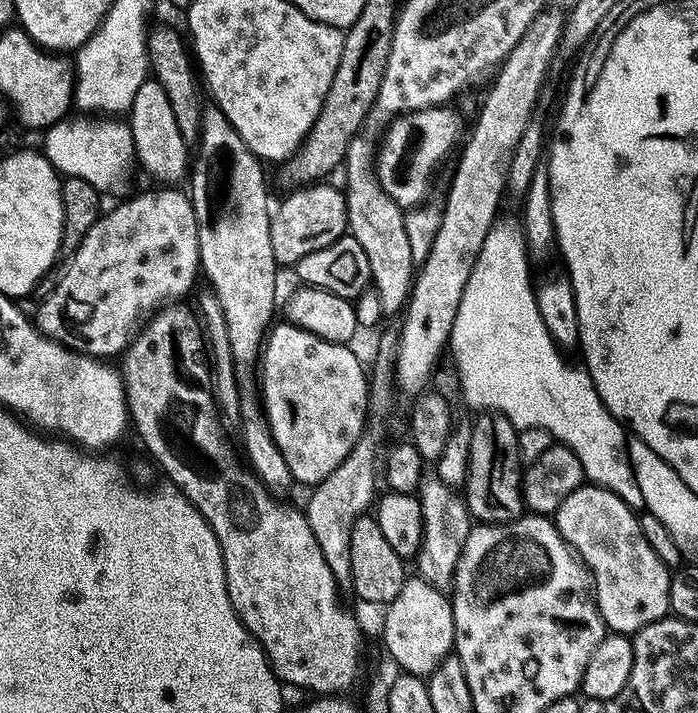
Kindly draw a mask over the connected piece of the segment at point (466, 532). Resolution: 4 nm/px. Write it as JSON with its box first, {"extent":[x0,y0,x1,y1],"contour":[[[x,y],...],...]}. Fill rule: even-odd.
{"extent":[416,477,474,590],"contour":[[[437,477],[423,479],[418,489],[418,499],[423,506],[424,538],[416,556],[421,579],[434,587],[446,590],[455,581],[457,564],[460,561],[464,544],[474,527],[474,521],[465,499]]]}

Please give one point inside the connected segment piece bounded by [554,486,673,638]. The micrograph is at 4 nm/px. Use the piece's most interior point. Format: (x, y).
(632, 585)

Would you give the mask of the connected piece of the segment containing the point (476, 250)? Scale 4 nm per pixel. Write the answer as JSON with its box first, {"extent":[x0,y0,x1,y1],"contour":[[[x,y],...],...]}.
{"extent":[396,26,551,398],"contour":[[[536,26],[529,29],[528,35],[520,40],[519,47],[513,50],[499,69],[500,77],[480,114],[478,140],[470,156],[461,162],[454,188],[448,194],[446,206],[443,205],[442,230],[438,230],[438,238],[434,238],[434,250],[430,250],[430,258],[419,265],[412,285],[412,295],[403,317],[404,332],[399,333],[400,349],[396,351],[399,391],[409,392],[412,398],[419,397],[433,383],[438,372],[436,363],[449,347],[470,274],[474,274],[474,266],[486,246],[486,238],[498,223],[496,211],[506,197],[516,147],[530,124],[540,91],[549,79],[551,61],[539,60],[525,49],[535,44],[540,36],[539,30]]]}

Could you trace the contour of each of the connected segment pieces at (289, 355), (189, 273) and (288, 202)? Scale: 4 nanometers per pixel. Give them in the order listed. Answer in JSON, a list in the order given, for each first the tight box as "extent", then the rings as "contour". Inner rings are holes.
[{"extent":[262,322,370,486],"contour":[[[291,322],[277,323],[262,348],[264,407],[272,436],[297,485],[315,486],[330,478],[350,458],[368,423],[370,376],[351,347],[331,344]]]},{"extent":[34,186,201,358],"contour":[[[168,186],[165,192],[148,192],[145,196],[140,196],[137,200],[133,198],[125,199],[112,213],[101,215],[99,222],[92,227],[90,234],[86,234],[86,238],[81,242],[80,248],[71,257],[72,265],[64,272],[64,277],[56,284],[56,289],[49,294],[44,300],[44,305],[40,308],[40,313],[34,316],[35,323],[41,332],[48,337],[49,340],[56,340],[59,344],[63,344],[65,348],[73,350],[79,349],[86,356],[94,356],[97,358],[112,358],[108,356],[116,356],[119,352],[127,353],[129,351],[128,343],[132,340],[132,335],[141,331],[142,325],[149,318],[161,311],[163,306],[170,300],[176,299],[178,296],[184,296],[196,284],[196,274],[201,267],[200,262],[200,230],[197,223],[195,206],[190,199],[189,193],[175,192],[175,187]]]},{"extent":[272,183,349,266],"contour":[[[327,183],[304,186],[288,197],[275,209],[272,216],[272,236],[274,254],[280,266],[295,266],[310,254],[334,246],[343,236],[349,235],[348,198],[343,191],[327,188]]]}]

